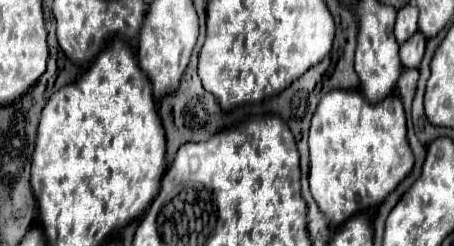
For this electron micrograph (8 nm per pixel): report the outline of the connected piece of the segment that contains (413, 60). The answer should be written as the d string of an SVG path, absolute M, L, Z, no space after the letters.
M420 32L414 34L410 42L404 42L400 46L400 58L402 58L404 68L418 68L424 56L424 48L426 48L426 38Z

